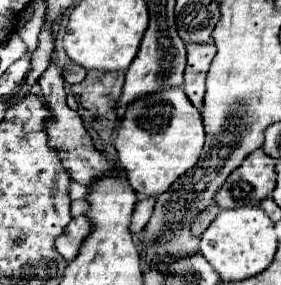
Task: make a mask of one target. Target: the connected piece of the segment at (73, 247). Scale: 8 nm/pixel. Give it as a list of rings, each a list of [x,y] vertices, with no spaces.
[[[86,215],[74,217],[74,219],[68,223],[66,231],[56,239],[56,249],[58,249],[58,253],[60,253],[66,261],[72,261],[72,259],[78,255],[82,243],[86,241],[86,237],[88,237],[90,231],[92,231],[90,227],[92,227],[90,217],[88,217],[88,219],[86,219]]]

